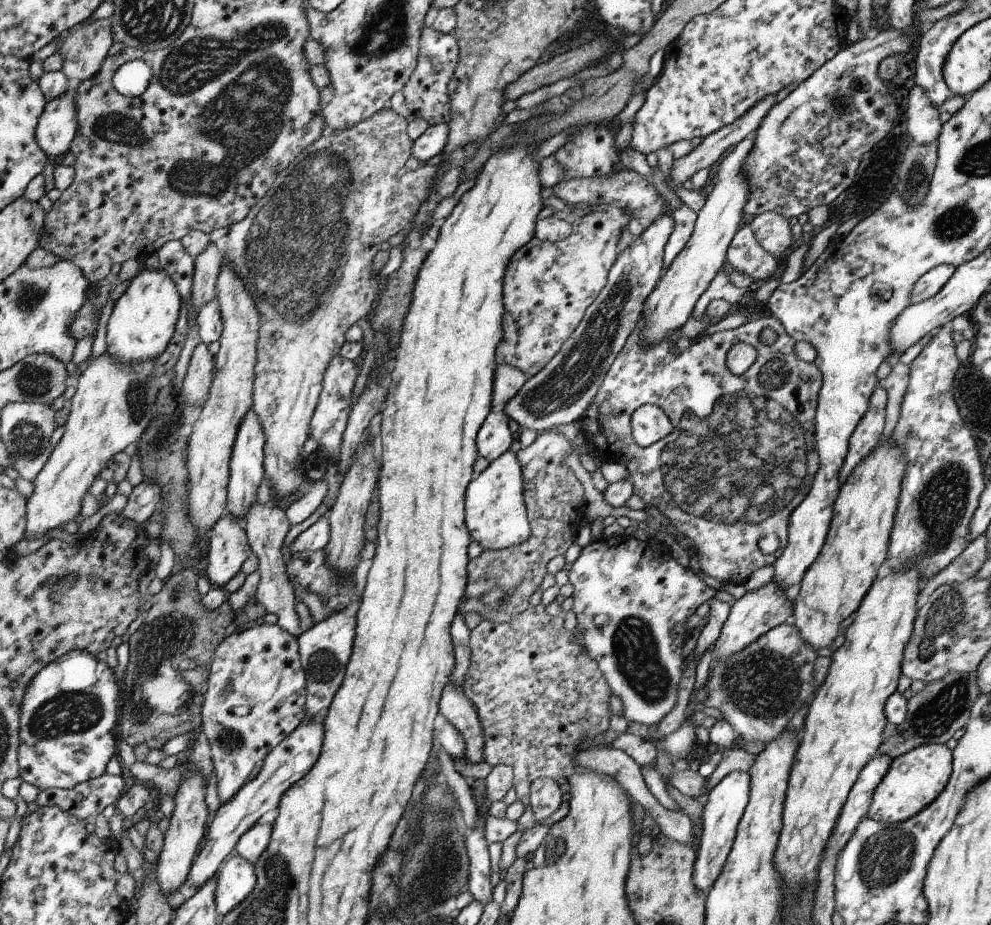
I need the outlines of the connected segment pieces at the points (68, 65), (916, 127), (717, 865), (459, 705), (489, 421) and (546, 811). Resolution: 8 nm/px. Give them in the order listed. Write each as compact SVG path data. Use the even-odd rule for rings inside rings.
M110 18L93 20L68 30L56 54L63 56L62 72L71 83L86 81L101 71L105 59L115 42Z
M915 85L910 90L908 110L904 114L906 132L910 140L918 144L932 144L941 134L942 122L939 120L941 113L930 102L926 90Z
M735 770L727 774L706 796L702 814L702 835L698 837L699 847L694 864L692 882L699 890L712 889L731 852L738 824L748 806L750 798L750 774L748 771Z
M450 682L442 698L442 716L464 738L465 760L474 765L484 762L484 734L476 708L463 692L463 688Z
M490 412L478 432L478 454L492 463L510 450L517 438L509 428L509 417L502 412Z
M541 777L535 779L530 788L530 803L536 822L549 818L563 801L560 784L556 779Z

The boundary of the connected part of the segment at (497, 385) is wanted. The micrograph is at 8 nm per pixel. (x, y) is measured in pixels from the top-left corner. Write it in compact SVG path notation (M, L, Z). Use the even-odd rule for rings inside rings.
M508 364L498 365L494 374L494 386L492 386L492 407L510 402L527 380L522 370Z

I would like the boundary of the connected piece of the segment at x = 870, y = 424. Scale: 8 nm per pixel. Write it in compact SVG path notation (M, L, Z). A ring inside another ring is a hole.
M876 386L866 414L862 416L862 420L858 422L856 430L849 439L849 450L838 476L841 485L848 480L852 470L858 468L858 464L876 450L881 441L887 414L887 398L888 392L883 387Z

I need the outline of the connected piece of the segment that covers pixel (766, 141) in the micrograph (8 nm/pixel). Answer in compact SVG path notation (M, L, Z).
M919 23L912 25L906 32L890 28L844 46L837 56L818 68L766 114L760 128L754 133L754 150L750 152L750 158L746 158L744 166L746 180L750 182L752 192L744 206L748 219L772 211L789 220L808 213L814 207L829 206L850 186L862 156L890 134L899 116L896 101L878 76L879 65L888 56L908 53L921 34L918 25Z

